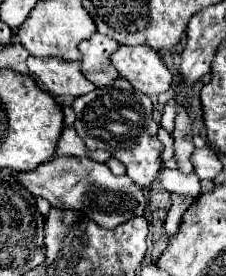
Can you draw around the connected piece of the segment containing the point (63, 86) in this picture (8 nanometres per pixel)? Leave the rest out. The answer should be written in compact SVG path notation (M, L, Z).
M29 56L27 66L29 66L29 72L41 82L41 86L53 96L61 96L61 94L79 96L95 88L79 72L79 62Z

